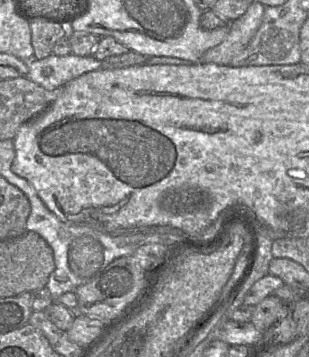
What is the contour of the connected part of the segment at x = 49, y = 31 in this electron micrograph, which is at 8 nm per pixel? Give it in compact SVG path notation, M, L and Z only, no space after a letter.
M31 20L31 43L34 50L34 58L43 59L51 55L55 43L67 37L69 25L69 23L60 23L53 20Z

